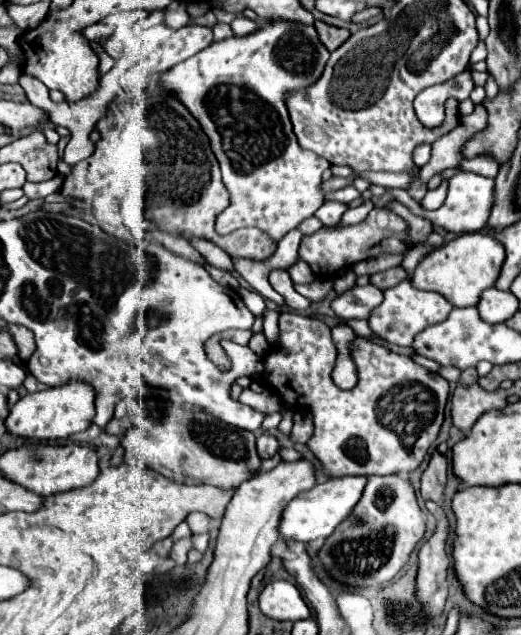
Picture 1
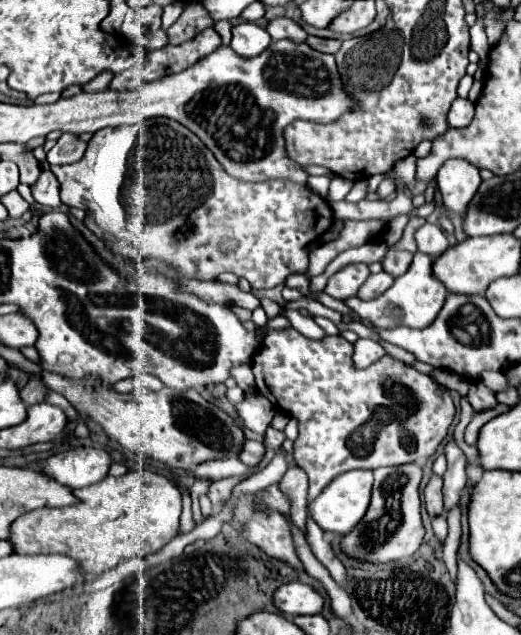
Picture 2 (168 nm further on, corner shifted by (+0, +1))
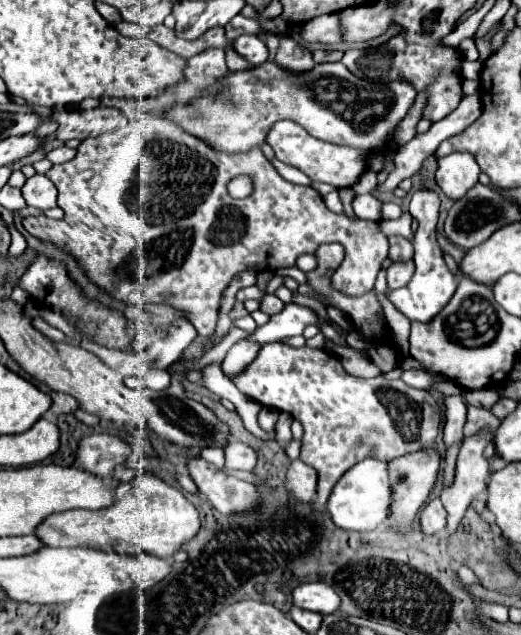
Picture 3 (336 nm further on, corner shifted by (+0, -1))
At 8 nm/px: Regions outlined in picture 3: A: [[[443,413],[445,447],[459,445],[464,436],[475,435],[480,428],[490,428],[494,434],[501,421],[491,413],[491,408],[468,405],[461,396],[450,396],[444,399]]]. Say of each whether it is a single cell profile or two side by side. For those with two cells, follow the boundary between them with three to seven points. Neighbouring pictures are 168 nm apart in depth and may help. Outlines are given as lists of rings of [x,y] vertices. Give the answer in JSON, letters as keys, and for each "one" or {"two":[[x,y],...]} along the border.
{"A":{"two":[[468,405],[466,422],[463,426],[464,435]]}}

